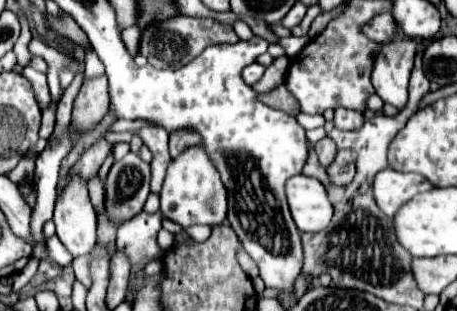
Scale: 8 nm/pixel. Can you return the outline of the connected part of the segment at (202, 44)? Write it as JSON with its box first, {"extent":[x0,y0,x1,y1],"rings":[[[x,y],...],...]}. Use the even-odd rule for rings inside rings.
{"extent":[140,16,240,68],"rings":[[[176,16],[168,22],[160,22],[160,24],[152,24],[150,28],[146,28],[142,32],[142,42],[140,42],[140,54],[144,54],[148,58],[148,62],[152,66],[162,66],[162,68],[182,68],[186,66],[190,60],[194,60],[204,48],[212,46],[212,44],[220,44],[220,42],[238,42],[240,38],[236,36],[236,32],[232,30],[232,26],[228,24],[220,24],[216,20],[208,20],[208,18],[186,18],[186,16]]]}

